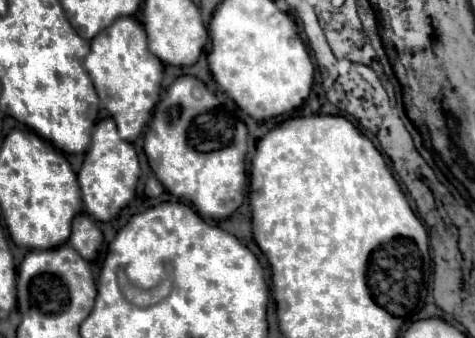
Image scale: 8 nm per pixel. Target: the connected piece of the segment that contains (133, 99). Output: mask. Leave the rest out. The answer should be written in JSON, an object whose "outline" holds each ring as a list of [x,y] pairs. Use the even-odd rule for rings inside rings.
{"outline":[[[119,17],[109,29],[101,31],[91,41],[91,53],[85,57],[83,67],[93,79],[105,109],[115,119],[119,135],[125,141],[137,139],[159,101],[163,79],[163,63],[149,51],[141,23],[133,17]]]}

